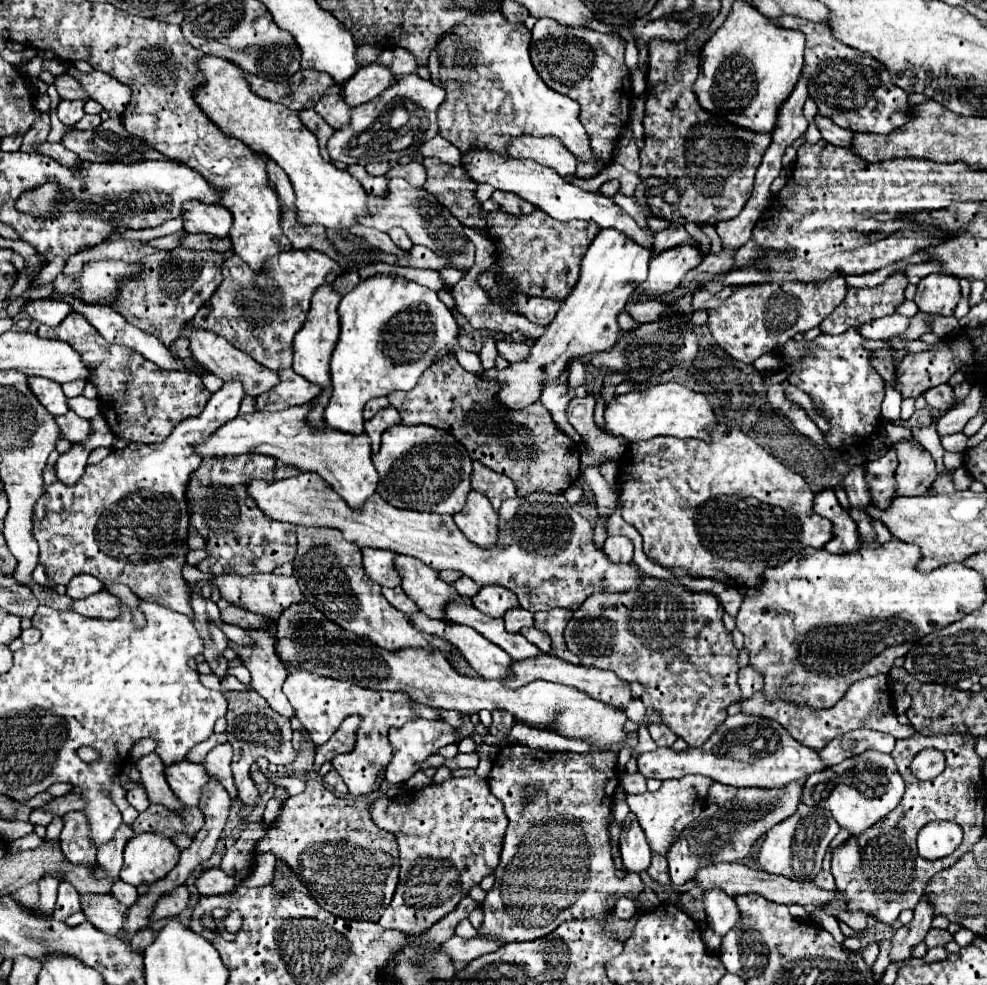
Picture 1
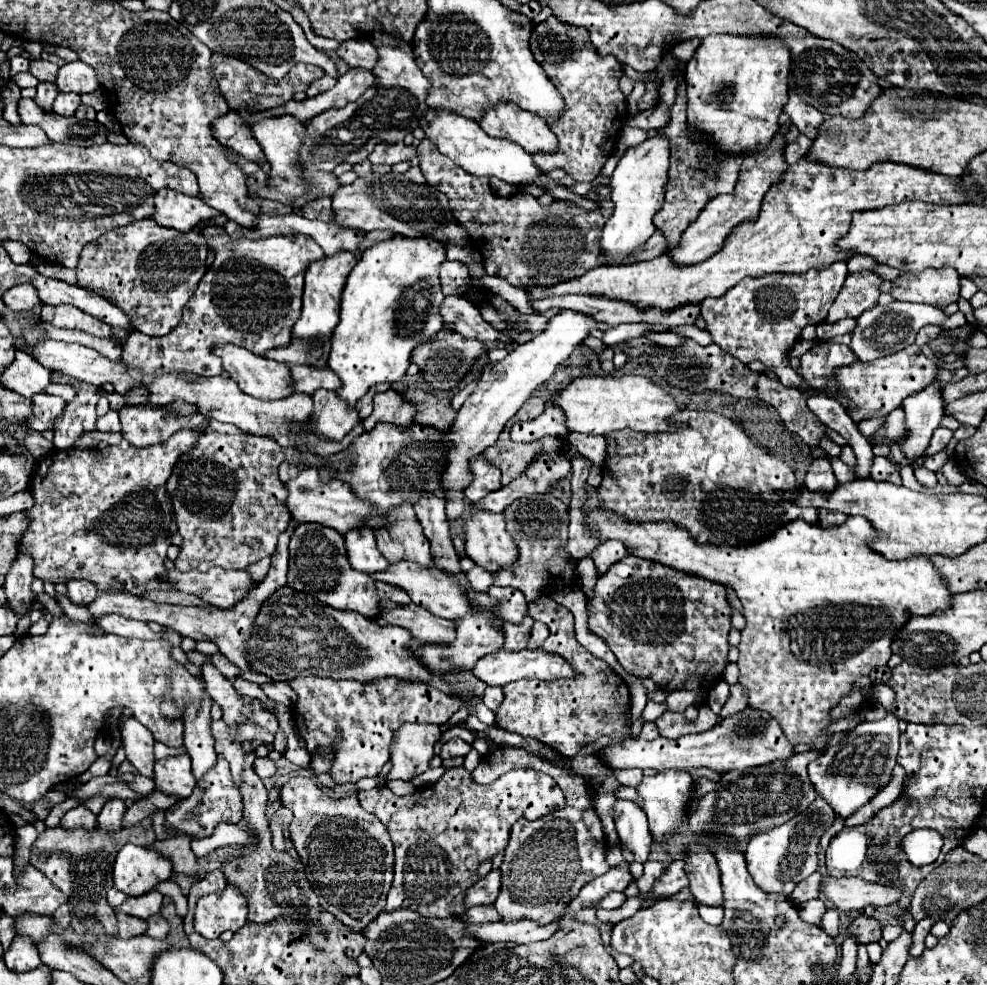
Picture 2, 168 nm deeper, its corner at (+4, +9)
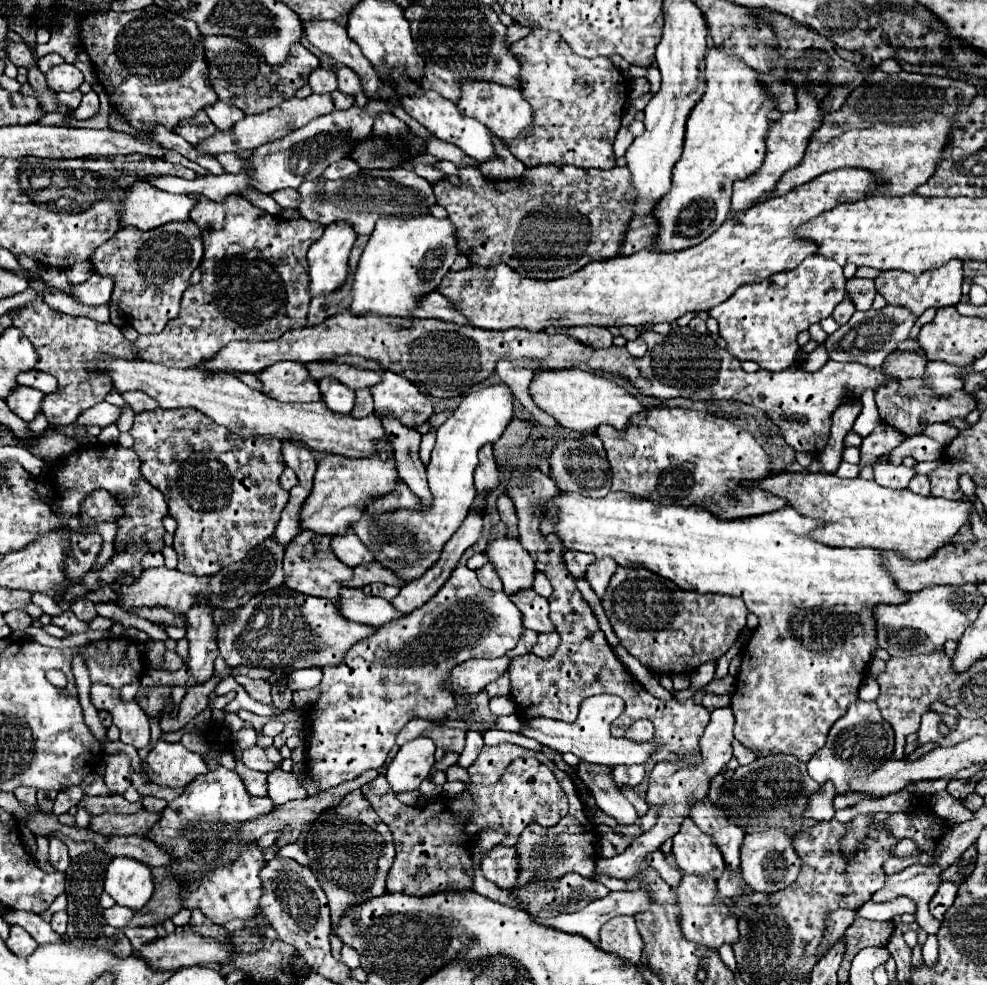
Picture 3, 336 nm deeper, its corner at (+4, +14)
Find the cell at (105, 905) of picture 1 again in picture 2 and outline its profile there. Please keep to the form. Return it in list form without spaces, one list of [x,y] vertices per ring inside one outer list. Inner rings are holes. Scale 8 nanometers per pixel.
[[[116,913],[116,917],[118,917],[118,935],[122,939],[142,935],[146,931],[146,921],[142,921],[142,919],[136,919],[136,917],[130,917],[124,913]]]

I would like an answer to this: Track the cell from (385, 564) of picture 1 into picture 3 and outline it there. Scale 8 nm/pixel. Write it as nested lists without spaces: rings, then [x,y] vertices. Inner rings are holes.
[[[346,530],[346,534],[342,536],[334,536],[332,538],[332,548],[334,554],[338,556],[338,560],[346,562],[350,568],[364,564],[364,562],[372,562],[374,554],[358,540],[358,536],[354,534],[354,530]]]

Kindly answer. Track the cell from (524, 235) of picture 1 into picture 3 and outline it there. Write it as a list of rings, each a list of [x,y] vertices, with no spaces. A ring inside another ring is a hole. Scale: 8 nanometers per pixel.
[[[542,164],[526,168],[520,178],[514,180],[486,180],[478,168],[460,168],[462,186],[456,188],[450,182],[434,184],[436,202],[446,208],[448,218],[456,224],[458,250],[470,256],[476,266],[496,266],[500,262],[514,268],[518,274],[534,280],[554,280],[578,272],[594,260],[608,260],[618,256],[626,228],[633,216],[632,204],[637,193],[631,184],[628,168],[612,170],[584,170],[574,166]]]

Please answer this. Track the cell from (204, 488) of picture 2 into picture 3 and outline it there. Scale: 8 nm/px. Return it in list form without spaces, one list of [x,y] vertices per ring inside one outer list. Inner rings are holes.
[[[156,408],[136,414],[130,436],[142,462],[142,476],[164,494],[170,516],[178,522],[174,534],[178,570],[212,576],[220,568],[242,560],[254,546],[274,534],[278,516],[288,502],[288,492],[278,482],[286,468],[278,438],[234,436],[228,428],[214,424],[192,408]]]

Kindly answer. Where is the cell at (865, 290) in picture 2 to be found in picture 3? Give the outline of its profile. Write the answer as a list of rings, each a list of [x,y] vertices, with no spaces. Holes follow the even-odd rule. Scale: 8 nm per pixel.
[[[846,296],[836,308],[834,308],[834,312],[832,312],[832,318],[838,322],[838,324],[846,324],[850,318],[852,318],[852,314],[856,312],[856,308],[854,308],[854,304],[850,302],[850,298]]]

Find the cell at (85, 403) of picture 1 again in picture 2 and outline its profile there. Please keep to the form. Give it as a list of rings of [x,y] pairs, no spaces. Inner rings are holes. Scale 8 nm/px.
[[[52,383],[50,389],[46,389],[46,393],[50,393],[50,395],[58,395],[58,397],[62,397],[64,401],[72,401],[72,399],[76,397],[74,387],[70,387],[70,385],[56,385],[56,383]]]

